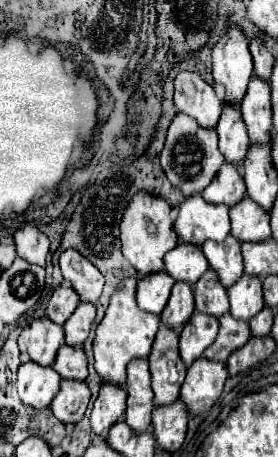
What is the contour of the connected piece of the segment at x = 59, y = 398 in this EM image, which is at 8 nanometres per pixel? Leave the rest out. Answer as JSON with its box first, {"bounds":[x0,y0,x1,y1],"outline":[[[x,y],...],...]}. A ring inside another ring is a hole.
{"bounds":[51,381,91,425],"outline":[[[61,381],[61,389],[51,401],[51,411],[65,425],[75,425],[83,419],[91,401],[91,393],[83,381]]]}

